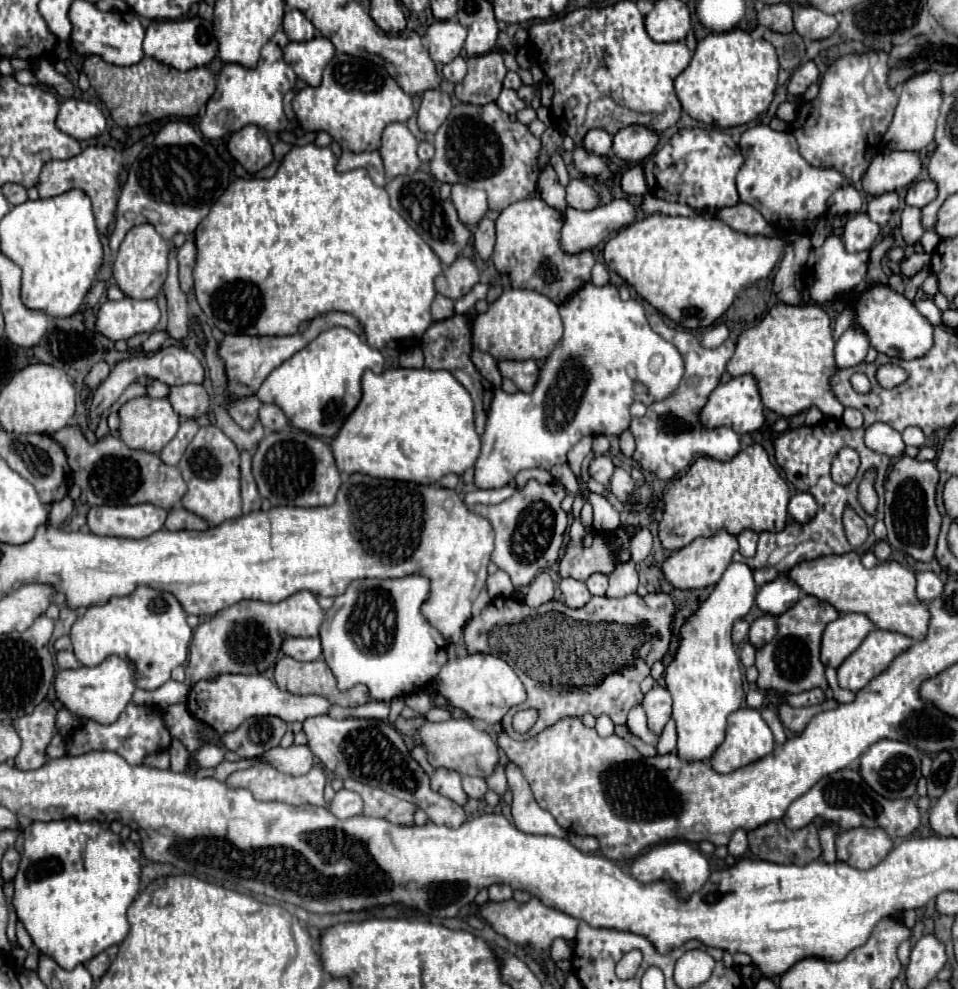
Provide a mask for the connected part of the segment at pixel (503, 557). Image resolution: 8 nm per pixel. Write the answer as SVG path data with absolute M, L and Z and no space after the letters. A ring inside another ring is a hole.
M531 479L525 487L517 487L515 493L499 505L471 507L473 513L493 525L495 549L491 553L491 561L511 577L515 589L527 587L541 571L549 569L559 559L559 549L563 545L563 535L569 523L567 513L561 509L565 493L565 487L557 481L541 485Z

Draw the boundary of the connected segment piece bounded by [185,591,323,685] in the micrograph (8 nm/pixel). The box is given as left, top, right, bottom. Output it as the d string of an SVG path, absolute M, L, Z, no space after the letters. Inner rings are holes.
M299 591L279 603L263 603L251 599L239 601L219 611L195 629L189 645L189 665L185 667L187 683L195 685L201 679L213 681L223 673L265 673L277 663L285 637L317 637L321 621L323 609L311 591Z

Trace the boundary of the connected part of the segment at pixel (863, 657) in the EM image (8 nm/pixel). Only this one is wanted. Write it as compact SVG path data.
M873 629L865 641L859 645L843 665L837 669L837 681L841 689L859 691L863 689L871 679L881 675L891 661L905 653L913 645L913 639L901 633Z

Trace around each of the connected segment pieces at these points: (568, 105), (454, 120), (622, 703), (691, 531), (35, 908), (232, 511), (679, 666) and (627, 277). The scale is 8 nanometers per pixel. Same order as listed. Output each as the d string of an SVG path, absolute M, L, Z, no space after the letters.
M621 1L607 7L583 7L555 21L541 21L529 27L529 41L539 51L539 67L551 77L555 97L551 105L553 127L581 145L589 129L605 129L615 135L629 125L643 125L655 133L673 127L681 117L681 103L675 95L673 81L689 65L691 51L683 41L655 43L643 25L643 15L633 1Z
M459 103L451 109L433 137L435 157L431 159L431 173L441 183L463 183L483 189L489 195L493 211L501 211L515 201L523 201L537 193L539 179L539 139L531 135L523 123L511 123L495 103L471 105Z
M631 593L621 599L591 597L591 601L581 609L571 609L563 601L549 601L541 605L537 613L535 609L527 607L525 603L513 597L509 599L499 597L499 599L493 599L481 611L481 615L473 617L467 623L465 645L469 653L491 653L505 659L523 681L527 699L517 709L533 707L539 711L539 719L533 725L533 729L523 735L513 731L511 717L515 713L511 711L503 717L501 725L509 737L517 741L525 741L537 735L539 731L555 725L559 719L583 717L585 713L591 713L595 717L609 715L615 725L623 725L627 721L629 709L643 701L639 683L651 673L651 665L663 659L669 651L671 625L673 625L675 613L677 613L677 603L669 593L647 593L645 597Z
M761 445L739 451L731 461L699 457L683 477L665 485L665 511L659 521L659 539L665 549L677 551L697 537L711 537L719 529L739 535L743 529L755 533L781 531L787 523L787 503L791 491L787 481L777 473Z
M75 819L63 821L33 821L23 831L23 855L19 871L13 879L15 895L13 905L19 921L29 931L33 945L53 957L63 969L75 969L75 965L87 963L111 945L119 945L129 933L127 907L139 893L141 877L141 851L139 847L105 829L99 821L79 823Z
M215 425L201 427L199 433L189 443L181 463L181 475L187 481L187 495L181 499L181 505L205 519L211 527L221 525L223 521L237 519L241 515L241 495L239 495L239 449L235 443Z
M731 563L701 609L683 625L675 659L665 671L667 689L673 697L673 719L677 723L677 755L683 761L707 761L725 741L727 717L745 699L739 657L731 643L731 627L749 613L755 601L753 573L745 563Z
M651 213L641 221L623 227L605 245L605 263L629 287L633 287L647 303L667 315L671 321L681 323L685 329L705 329L713 325L733 303L737 293L759 279L769 277L783 251L779 237L747 235L723 225L723 221L703 221L703 217L669 217Z

